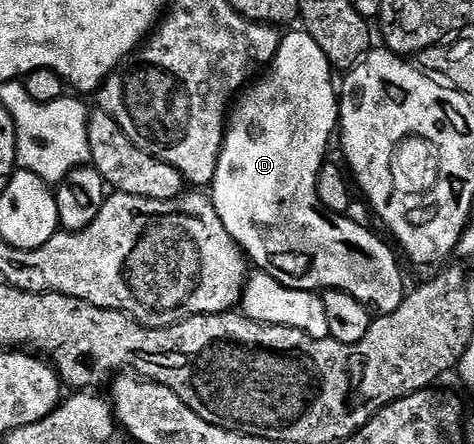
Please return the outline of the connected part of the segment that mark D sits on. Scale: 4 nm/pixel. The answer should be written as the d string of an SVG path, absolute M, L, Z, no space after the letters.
M304 31L297 32L290 34L287 32L283 36L280 47L274 56L274 62L237 98L236 104L231 108L226 122L226 138L222 144L222 154L218 160L216 175L214 176L212 200L216 211L220 215L220 223L224 223L224 227L228 227L228 235L232 235L232 239L242 248L242 252L253 264L254 261L258 264L255 266L261 272L272 275L272 279L276 279L289 289L303 289L309 293L339 289L348 295L352 295L361 305L366 306L375 314L385 315L400 308L404 296L402 269L398 266L397 259L394 258L395 250L393 248L390 250L372 230L365 229L358 221L353 221L353 216L327 213L321 203L318 202L318 192L316 191L318 173L327 160L326 148L330 145L330 136L333 133L335 136L340 125L340 97L336 92L336 81L334 85L333 75L335 76L335 74L332 72L331 63L324 55L324 51L320 51L320 47L316 43L316 39L312 39L312 35L308 35Z

